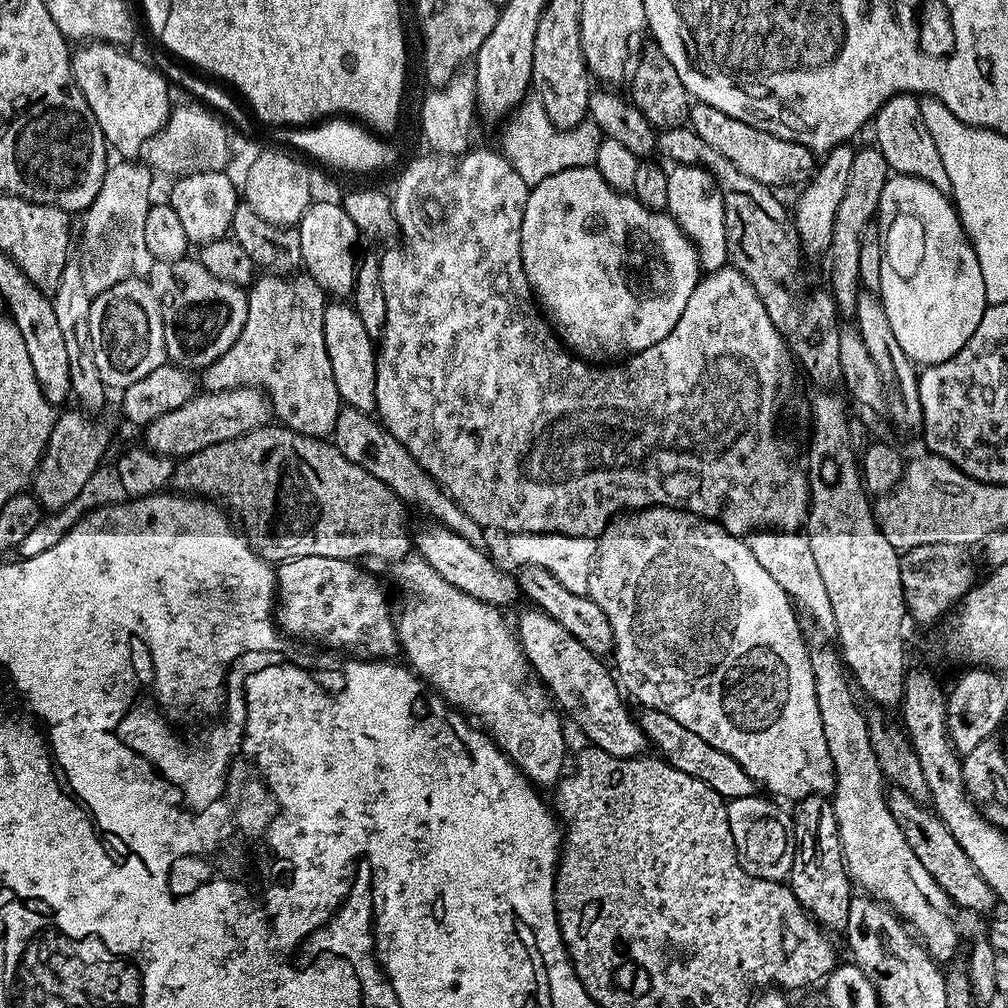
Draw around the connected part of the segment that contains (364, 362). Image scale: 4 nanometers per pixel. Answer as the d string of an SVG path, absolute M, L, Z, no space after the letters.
M328 302L324 306L324 337L326 338L326 354L330 354L330 370L334 370L334 386L338 386L341 401L347 407L366 412L376 412L376 354L377 345L370 334L366 334L366 326L362 326L362 318L358 318L355 308L348 302Z

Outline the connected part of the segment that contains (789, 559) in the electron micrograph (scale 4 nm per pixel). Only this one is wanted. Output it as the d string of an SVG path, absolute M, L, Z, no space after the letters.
M753 530L748 533L746 543L754 558L758 558L758 563L770 574L770 578L774 578L778 586L782 586L795 611L800 614L805 612L822 631L835 633L834 610L830 610L830 598L826 595L826 586L822 583L818 565L814 563L807 535L800 530Z

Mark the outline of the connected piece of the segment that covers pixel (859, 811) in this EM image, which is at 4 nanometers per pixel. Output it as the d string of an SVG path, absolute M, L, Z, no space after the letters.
M815 643L809 647L808 657L816 675L814 694L818 700L818 714L822 714L822 734L826 734L830 758L836 771L836 786L830 796L830 807L838 822L848 875L858 884L860 880L864 887L861 889L867 895L879 898L897 913L912 912L916 919L915 927L918 932L920 927L919 935L932 959L945 962L944 960L951 958L956 946L952 920L942 909L935 908L922 893L904 893L900 889L912 876L907 862L904 861L906 847L903 834L894 822L894 814L888 809L885 800L886 784L868 737L868 722L865 713L860 713L860 708L852 697L854 690L846 677L842 658L833 645L831 648L828 644Z

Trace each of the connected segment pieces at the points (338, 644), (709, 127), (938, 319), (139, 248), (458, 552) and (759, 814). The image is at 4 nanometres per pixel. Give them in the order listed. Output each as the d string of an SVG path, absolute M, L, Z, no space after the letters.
M317 556L283 561L275 569L277 625L297 641L313 640L328 648L345 648L348 654L360 658L395 657L398 641L393 605L392 608L388 605L388 592L380 585L379 578L360 566L350 560Z
M696 102L691 105L690 127L707 145L728 158L738 170L773 190L781 190L787 184L803 185L813 175L818 164L817 157L805 144L778 138L766 130L758 130L758 126L738 122L738 118L730 118L730 114L722 114L722 110L709 104Z
M892 174L886 186L882 186L878 223L884 242L878 297L884 304L891 329L914 365L946 362L966 346L989 305L986 286L982 286L982 266L978 266L972 243L960 225L960 213L956 211L955 203L930 182L916 176Z
M118 160L111 163L103 176L98 198L84 213L82 254L78 263L82 266L85 289L94 298L110 286L128 279L146 278L155 264L146 247L146 215L152 205L152 177L149 165L134 160Z
M428 522L425 528L420 528L417 532L415 529L414 548L425 562L434 566L438 574L442 574L442 578L446 578L446 582L450 582L450 586L458 586L458 590L470 594L472 598L478 598L487 604L505 606L504 604L514 603L516 596L521 595L517 577L513 573L511 576L510 573L503 572L481 551L481 547L450 531L443 524Z
M757 794L727 801L730 834L734 834L736 856L747 872L763 880L784 882L787 881L788 871L792 869L792 863L794 862L792 821L789 813L787 811L783 812L776 805L779 803L775 799L763 795Z

